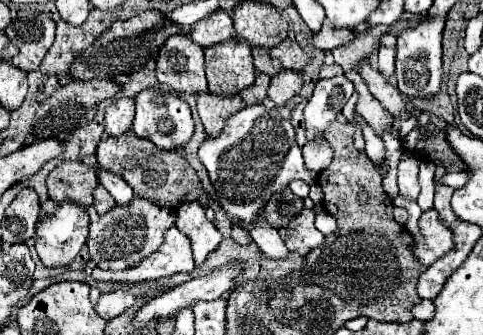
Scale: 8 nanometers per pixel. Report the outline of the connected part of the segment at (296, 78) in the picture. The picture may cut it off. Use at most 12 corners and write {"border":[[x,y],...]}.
{"border":[[297,71],[271,77],[269,99],[283,107],[301,93],[303,77]]}

